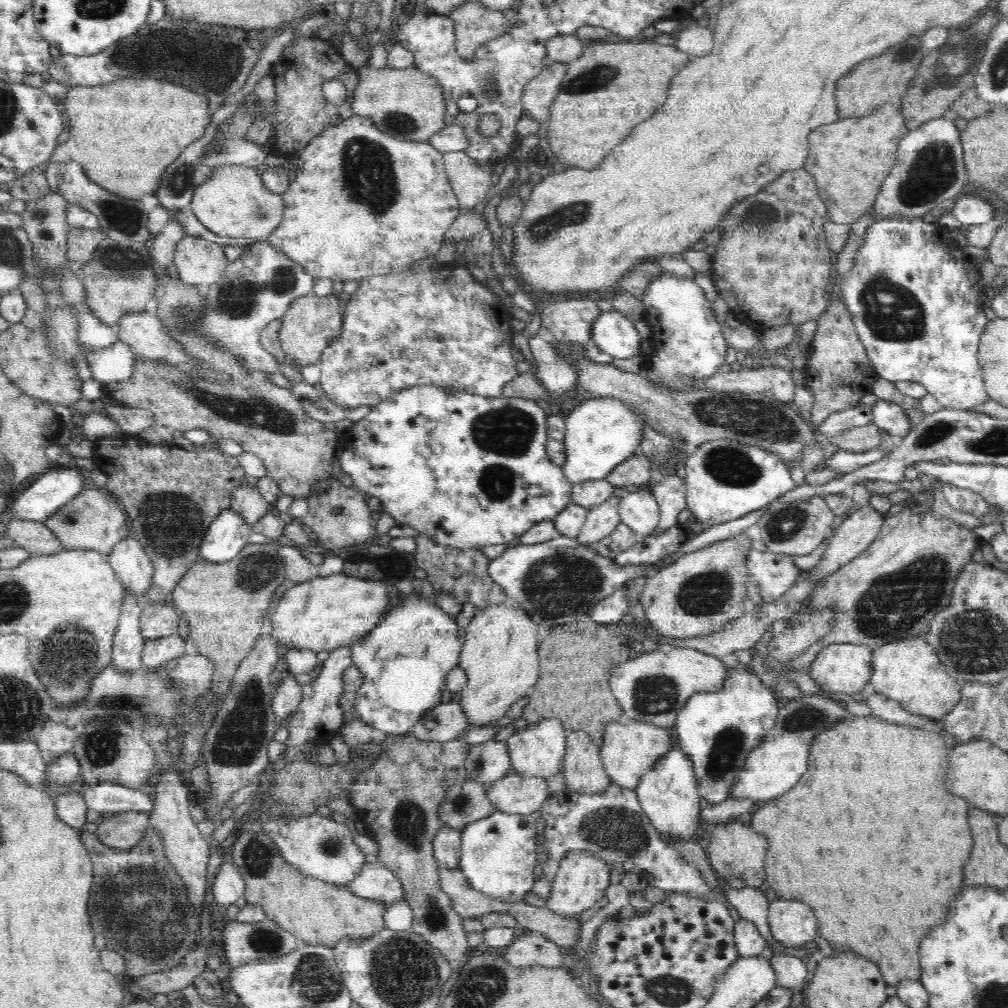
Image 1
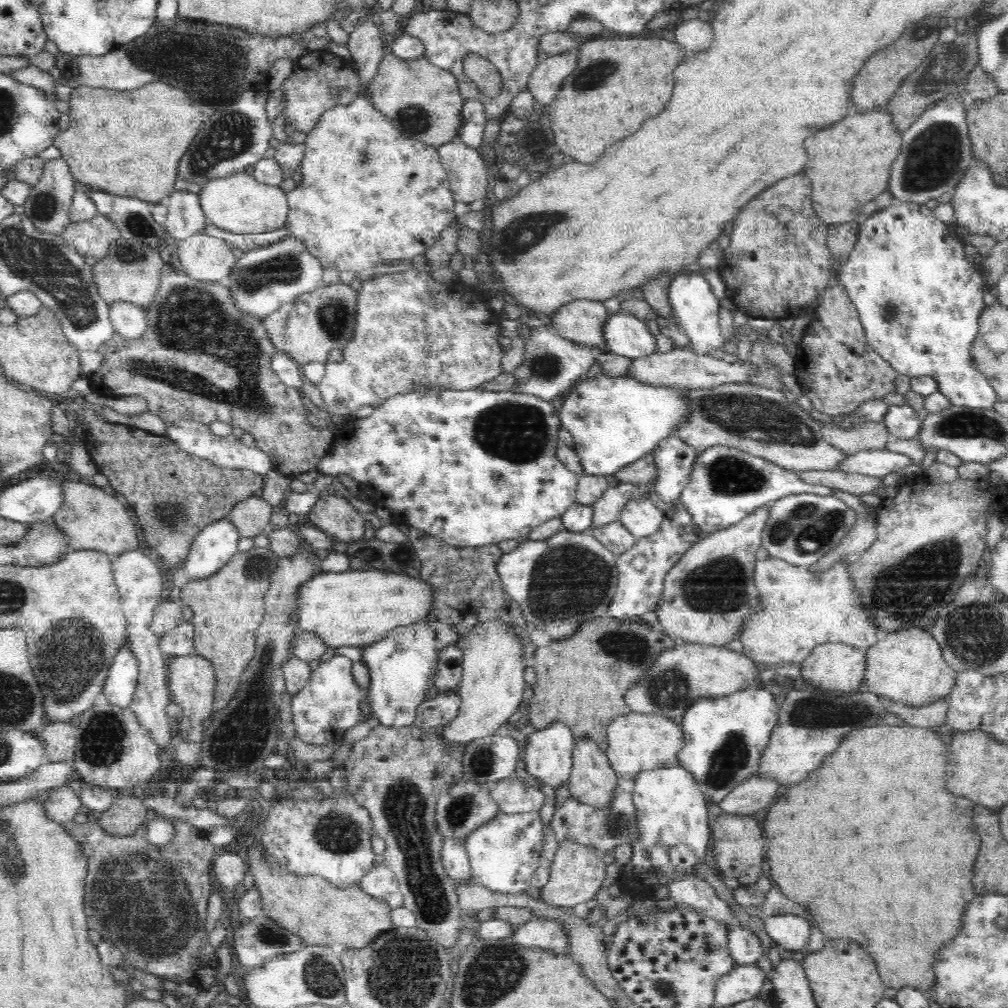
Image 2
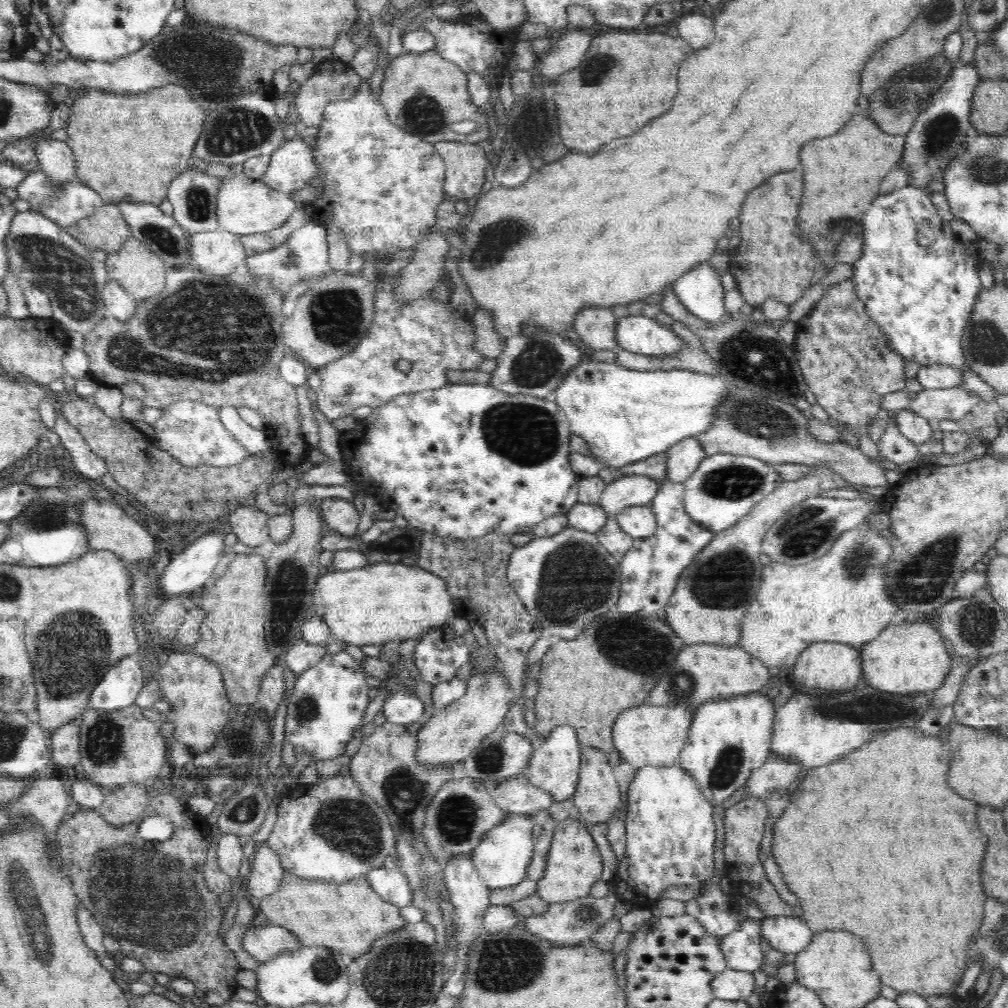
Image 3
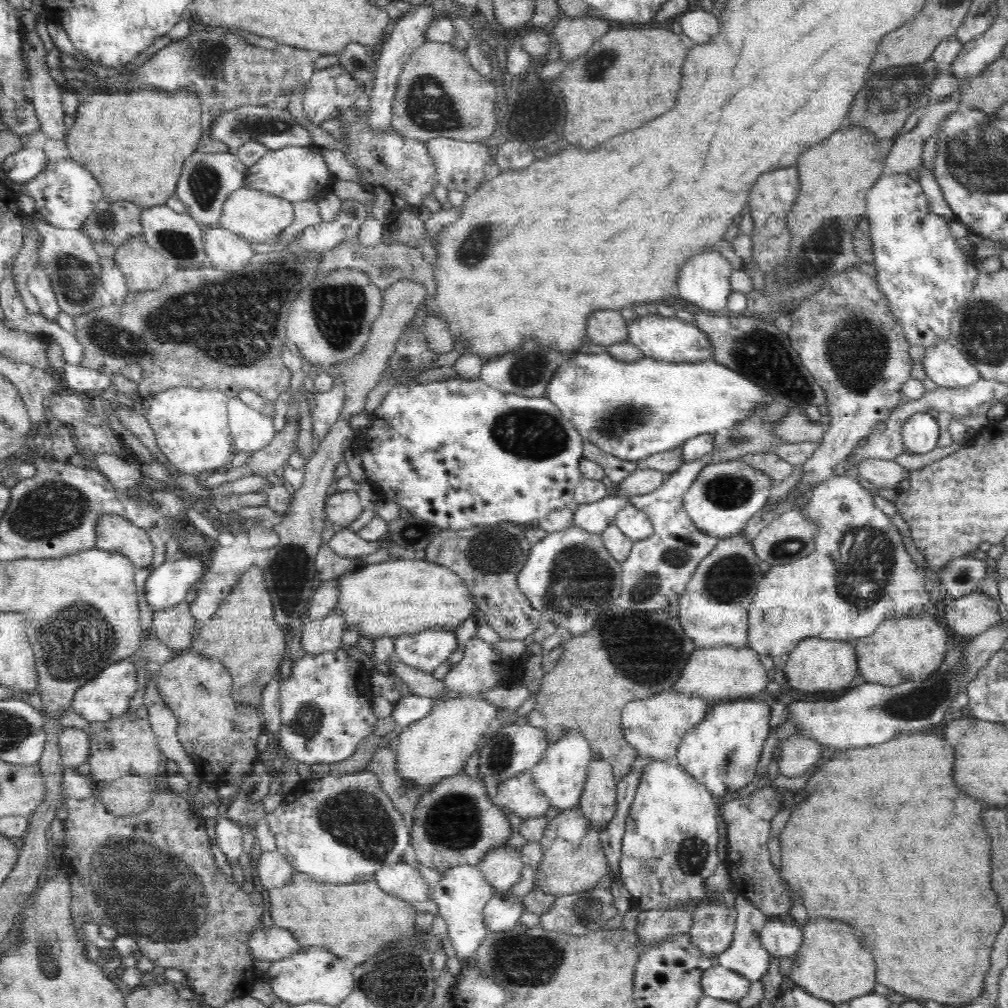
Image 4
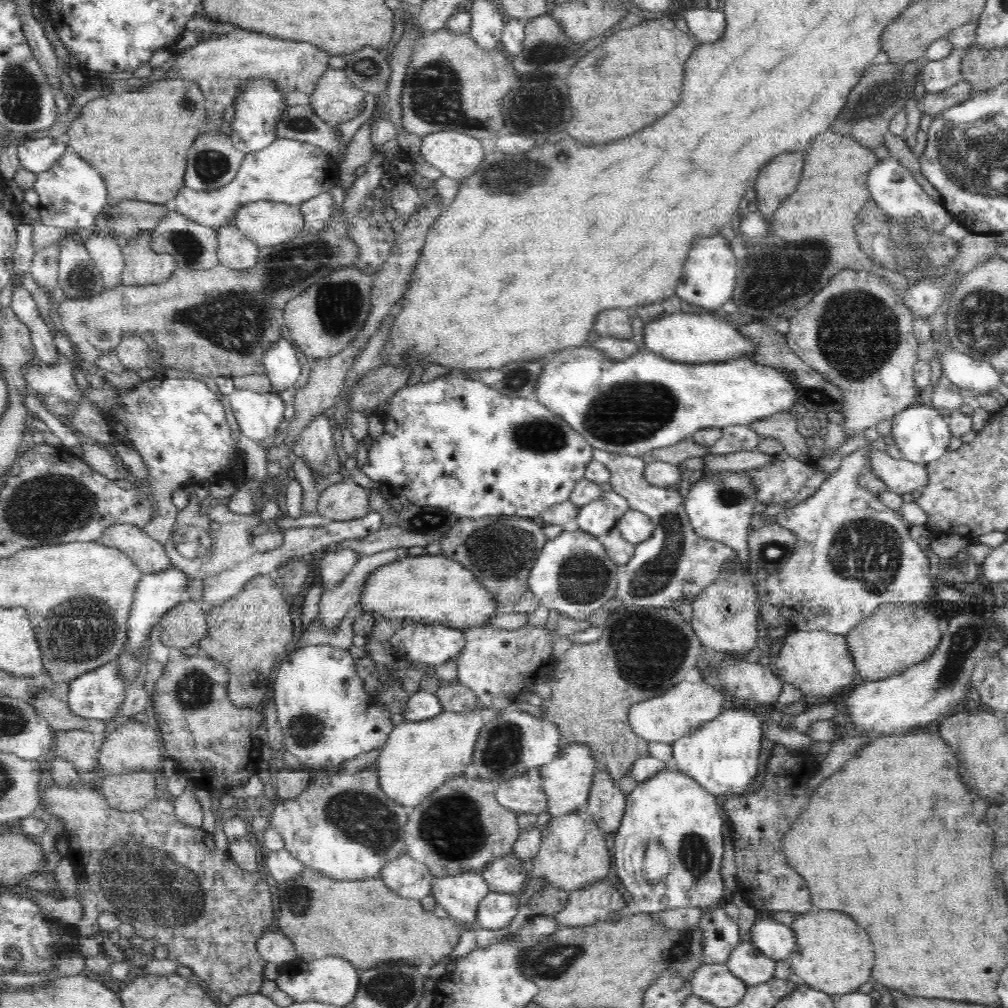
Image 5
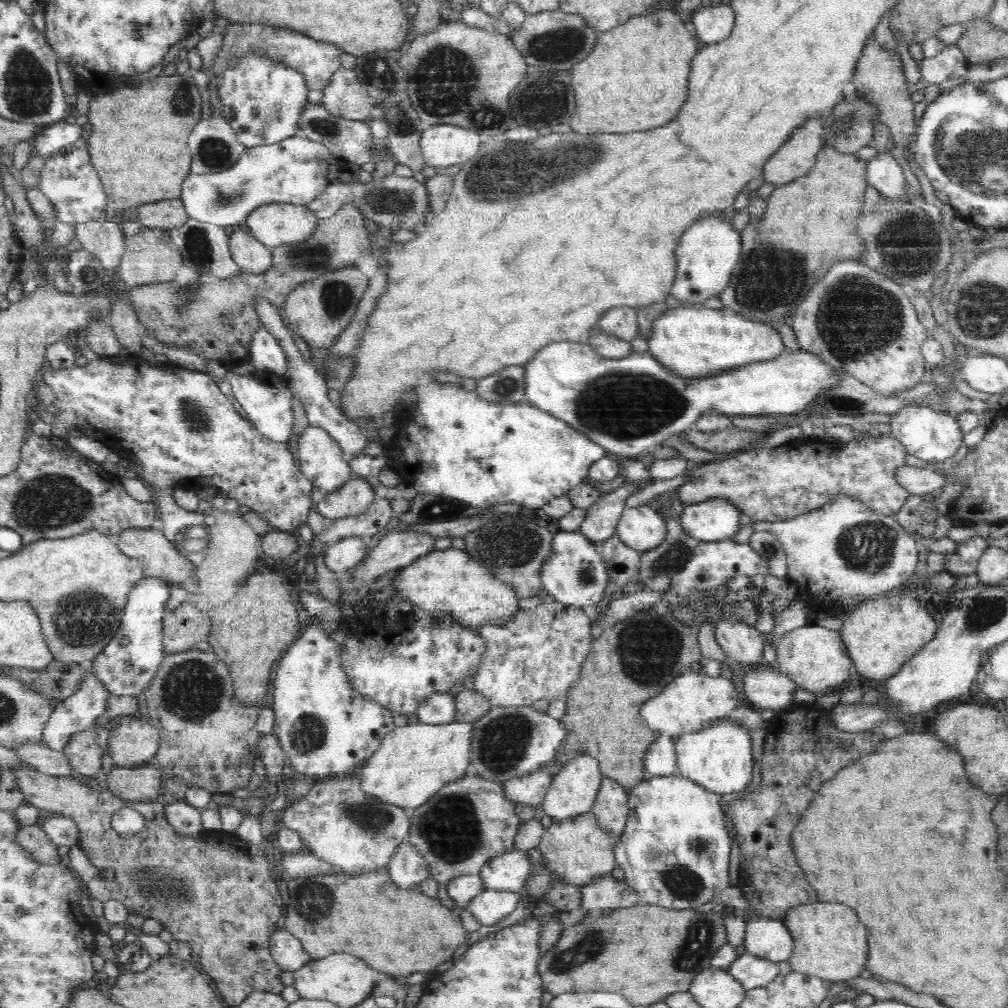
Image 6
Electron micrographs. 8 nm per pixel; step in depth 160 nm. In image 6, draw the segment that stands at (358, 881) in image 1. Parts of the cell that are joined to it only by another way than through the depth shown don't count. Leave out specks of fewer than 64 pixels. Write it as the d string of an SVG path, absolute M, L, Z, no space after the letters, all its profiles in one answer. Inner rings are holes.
M407 839L398 846L386 870L391 881L404 890L419 887L429 877L427 862Z

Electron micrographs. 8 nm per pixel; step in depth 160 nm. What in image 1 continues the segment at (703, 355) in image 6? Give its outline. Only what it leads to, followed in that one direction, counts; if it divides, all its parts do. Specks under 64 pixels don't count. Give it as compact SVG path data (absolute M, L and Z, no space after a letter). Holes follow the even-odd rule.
M617 311L601 312L592 323L592 342L614 358L632 358L640 354L642 339L634 321Z

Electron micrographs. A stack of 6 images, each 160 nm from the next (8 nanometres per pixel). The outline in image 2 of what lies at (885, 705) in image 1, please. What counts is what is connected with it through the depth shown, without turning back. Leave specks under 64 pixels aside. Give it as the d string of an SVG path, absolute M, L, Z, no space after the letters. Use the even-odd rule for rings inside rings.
M948 698L936 700L922 707L910 707L894 701L888 706L888 713L901 718L906 725L930 729L931 726L944 725L948 713Z

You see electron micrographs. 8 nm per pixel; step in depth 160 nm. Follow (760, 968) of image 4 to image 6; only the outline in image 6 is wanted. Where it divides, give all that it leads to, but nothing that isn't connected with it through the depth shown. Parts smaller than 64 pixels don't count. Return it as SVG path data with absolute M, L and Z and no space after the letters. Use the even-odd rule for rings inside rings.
M748 952L738 955L738 958L730 964L727 971L740 981L746 990L763 987L779 975L777 963Z

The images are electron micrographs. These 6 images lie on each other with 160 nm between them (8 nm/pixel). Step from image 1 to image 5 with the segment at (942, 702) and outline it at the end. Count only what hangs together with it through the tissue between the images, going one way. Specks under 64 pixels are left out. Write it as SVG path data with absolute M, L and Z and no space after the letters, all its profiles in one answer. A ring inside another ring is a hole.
M882 604L872 618L845 635L849 652L855 661L855 670L863 680L876 681L929 660L940 645L941 632L938 624L938 617L918 604Z

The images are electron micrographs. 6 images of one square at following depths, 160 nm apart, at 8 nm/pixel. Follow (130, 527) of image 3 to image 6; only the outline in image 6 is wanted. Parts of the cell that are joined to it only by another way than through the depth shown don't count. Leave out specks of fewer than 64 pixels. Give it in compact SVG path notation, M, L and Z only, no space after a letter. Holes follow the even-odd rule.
M159 526L148 527L147 529L129 528L123 530L117 535L117 538L118 550L130 558L142 561L143 573L146 577L164 579L170 586L184 587L189 595L199 592L196 568L174 548Z

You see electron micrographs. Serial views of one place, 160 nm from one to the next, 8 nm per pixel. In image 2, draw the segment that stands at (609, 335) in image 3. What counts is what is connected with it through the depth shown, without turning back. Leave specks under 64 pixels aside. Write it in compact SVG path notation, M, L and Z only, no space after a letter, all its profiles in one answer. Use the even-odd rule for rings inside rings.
M576 300L547 319L556 332L572 342L604 349L603 326L608 318L603 302Z

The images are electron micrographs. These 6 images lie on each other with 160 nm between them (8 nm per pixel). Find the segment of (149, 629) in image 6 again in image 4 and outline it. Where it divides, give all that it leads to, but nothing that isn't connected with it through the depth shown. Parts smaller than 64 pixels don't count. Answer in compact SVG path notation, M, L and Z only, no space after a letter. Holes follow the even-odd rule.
M194 555L184 556L179 560L170 559L164 561L160 566L157 566L150 572L150 576L146 578L145 596L148 604L154 610L168 608L184 601L184 597L190 588L198 585L200 578L204 576L204 568L207 564L207 559L204 556Z

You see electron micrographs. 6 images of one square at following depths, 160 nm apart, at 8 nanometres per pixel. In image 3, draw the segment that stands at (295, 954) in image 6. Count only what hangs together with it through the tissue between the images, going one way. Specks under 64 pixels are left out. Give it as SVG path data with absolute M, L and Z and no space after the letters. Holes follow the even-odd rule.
M269 924L264 926L264 928L253 928L250 926L249 930L244 934L244 938L242 938L242 946L254 960L263 963L274 958L277 954L298 950L301 944L298 942L298 938L286 928Z

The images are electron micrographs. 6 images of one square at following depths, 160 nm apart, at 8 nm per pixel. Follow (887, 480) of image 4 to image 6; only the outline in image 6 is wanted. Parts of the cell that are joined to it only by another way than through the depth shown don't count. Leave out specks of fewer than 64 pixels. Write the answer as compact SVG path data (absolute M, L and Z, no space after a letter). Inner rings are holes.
M909 465L897 468L895 470L895 479L911 495L918 496L932 492L937 488L944 488L947 484L945 475L942 472Z

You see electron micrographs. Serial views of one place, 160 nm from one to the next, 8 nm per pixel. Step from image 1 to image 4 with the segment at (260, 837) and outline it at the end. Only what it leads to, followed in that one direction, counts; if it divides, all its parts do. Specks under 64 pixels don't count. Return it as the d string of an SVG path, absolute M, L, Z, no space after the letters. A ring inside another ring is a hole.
M298 871L291 878L292 882L283 887L267 891L268 908L274 925L288 930L302 949L328 948L340 958L362 964L380 952L384 944L410 936L416 930L417 913L412 903L382 892L376 880L324 886Z

